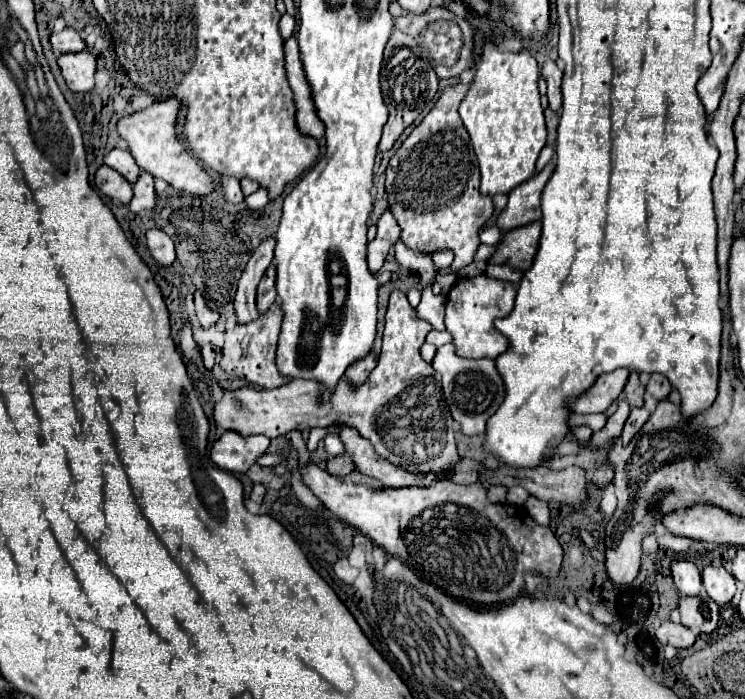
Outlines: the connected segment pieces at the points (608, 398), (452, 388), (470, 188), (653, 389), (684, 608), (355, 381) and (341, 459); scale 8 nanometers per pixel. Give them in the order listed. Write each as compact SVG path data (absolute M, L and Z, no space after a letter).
M616 369L600 375L596 385L588 389L584 397L578 397L576 403L572 403L572 409L576 409L576 413L604 413L620 397L628 375L628 369Z
M450 343L450 345L438 347L432 367L436 369L436 373L442 375L442 389L444 389L448 409L450 409L454 421L460 425L462 433L464 435L484 433L488 417L498 409L498 405L504 399L504 383L494 367L494 361L460 357L456 353L456 347Z
M470 83L446 87L432 111L404 139L386 169L386 199L394 219L402 227L404 245L426 255L452 249L456 255L452 271L472 261L480 245L478 233L494 213L492 197L484 197L478 191L480 169L468 131L458 115L458 105L468 89Z
M652 373L652 375L650 375L650 381L648 381L648 385L646 385L646 391L648 391L652 397L656 397L658 401L662 401L662 399L668 397L668 393L672 391L672 387L670 387L670 381L668 381L664 375Z
M708 595L682 597L678 609L682 625L690 627L694 633L712 633L720 619L720 607Z
M370 353L368 357L364 357L362 361L358 361L358 363L352 363L350 367L348 367L348 371L346 371L346 377L348 377L348 381L350 381L350 385L362 385L366 379L368 379L368 375L370 375L370 371L376 367L376 357Z
M338 455L338 457L328 459L326 471L328 471L330 475L342 479L342 477L346 477L350 471L354 471L354 465L352 465L352 461L350 461L346 455Z

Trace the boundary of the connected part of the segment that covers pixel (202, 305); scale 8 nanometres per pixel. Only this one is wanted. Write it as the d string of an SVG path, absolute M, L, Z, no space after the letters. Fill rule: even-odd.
M200 291L194 293L194 305L196 305L196 317L198 317L200 325L204 329L210 329L218 321L218 311L208 309L208 305L206 305L206 301L204 301L204 297L202 297Z

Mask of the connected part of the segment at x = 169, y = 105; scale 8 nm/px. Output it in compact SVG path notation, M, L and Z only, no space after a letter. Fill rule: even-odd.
M178 99L158 101L146 109L140 109L122 117L116 129L118 129L118 135L128 143L128 151L136 157L140 169L148 171L154 177L162 177L166 183L186 193L206 195L212 191L212 177L202 169L202 165L194 157L190 157L190 153L184 149L182 141L178 139L176 135L178 109L180 109ZM120 127L124 127L128 133L120 133Z

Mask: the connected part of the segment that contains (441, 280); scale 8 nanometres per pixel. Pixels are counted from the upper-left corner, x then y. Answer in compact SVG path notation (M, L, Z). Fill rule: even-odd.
M438 274L436 276L436 282L438 282L442 287L442 295L447 296L450 290L454 287L454 285L457 283L458 278L452 274L445 274L441 275Z

